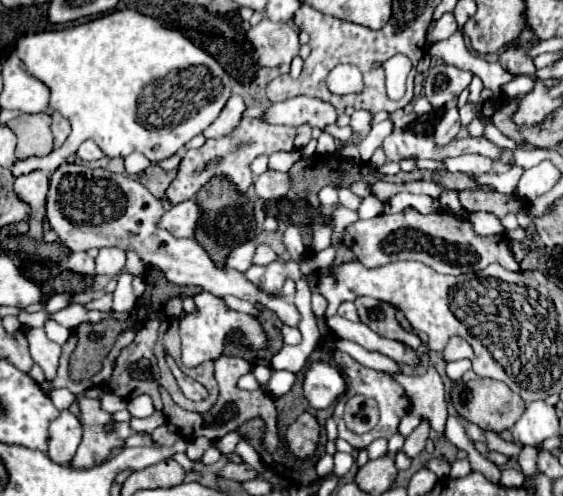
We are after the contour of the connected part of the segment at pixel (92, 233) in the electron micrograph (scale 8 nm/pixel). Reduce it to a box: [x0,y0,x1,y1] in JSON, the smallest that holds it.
[47,163,301,327]

